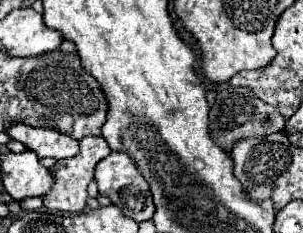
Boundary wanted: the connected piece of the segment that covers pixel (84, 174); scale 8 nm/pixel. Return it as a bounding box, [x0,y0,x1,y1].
[44,135,110,213]

